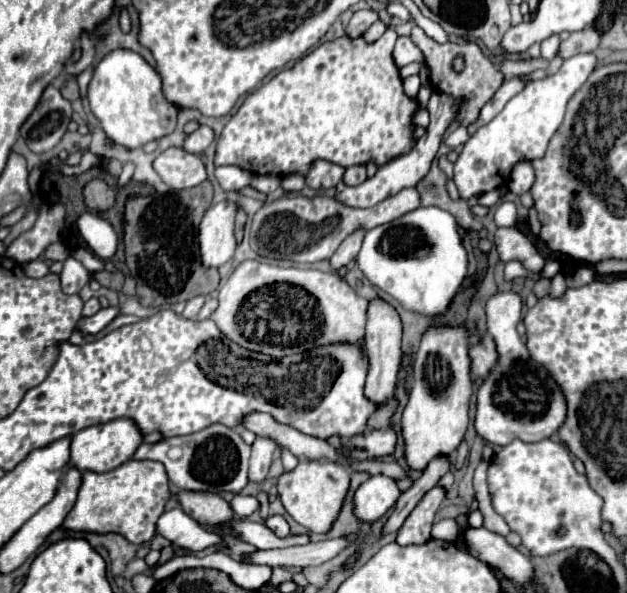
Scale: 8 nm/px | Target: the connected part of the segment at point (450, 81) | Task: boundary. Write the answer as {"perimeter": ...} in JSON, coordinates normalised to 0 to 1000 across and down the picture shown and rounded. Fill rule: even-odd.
{"perimeter":[[[659,42],[656,66],[659,66],[659,73],[662,73],[662,76],[675,86],[675,93],[678,93],[678,106],[681,106],[684,116],[687,116],[687,143],[691,143],[691,150],[694,150],[694,153],[703,153],[703,157],[716,157],[716,160],[722,160],[722,164],[742,167],[742,177],[738,177],[738,184],[732,187],[729,204],[745,214],[751,204],[761,201],[764,184],[777,174],[777,167],[783,167],[783,160],[796,150],[796,143],[802,140],[802,126],[799,126],[799,123],[786,113],[786,106],[770,93],[770,86],[764,83],[761,73],[742,73],[742,76],[707,73],[707,76],[703,76],[703,73],[697,73],[694,66],[681,62],[681,59],[675,56],[675,49],[665,46],[665,42]],[[726,93],[738,93],[738,99],[742,99],[742,116],[738,116],[735,123],[726,123],[726,120],[719,116],[719,103],[722,103]]]}

